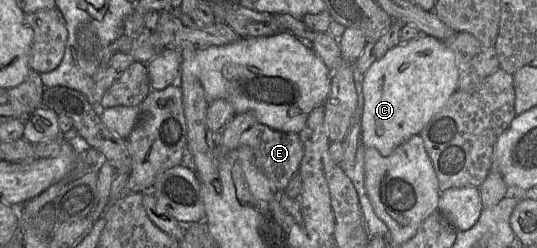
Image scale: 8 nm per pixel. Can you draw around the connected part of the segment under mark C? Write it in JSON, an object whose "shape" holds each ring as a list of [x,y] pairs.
{"shape":[[[420,34],[388,50],[364,74],[361,142],[366,148],[376,148],[384,157],[391,155],[441,111],[458,89],[458,80],[454,52],[433,36]]]}

